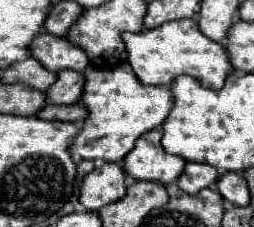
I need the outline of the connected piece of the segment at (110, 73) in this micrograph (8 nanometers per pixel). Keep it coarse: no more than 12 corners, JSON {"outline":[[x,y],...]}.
{"outline":[[128,63],[84,69],[76,161],[120,163],[160,127],[168,87]]}

